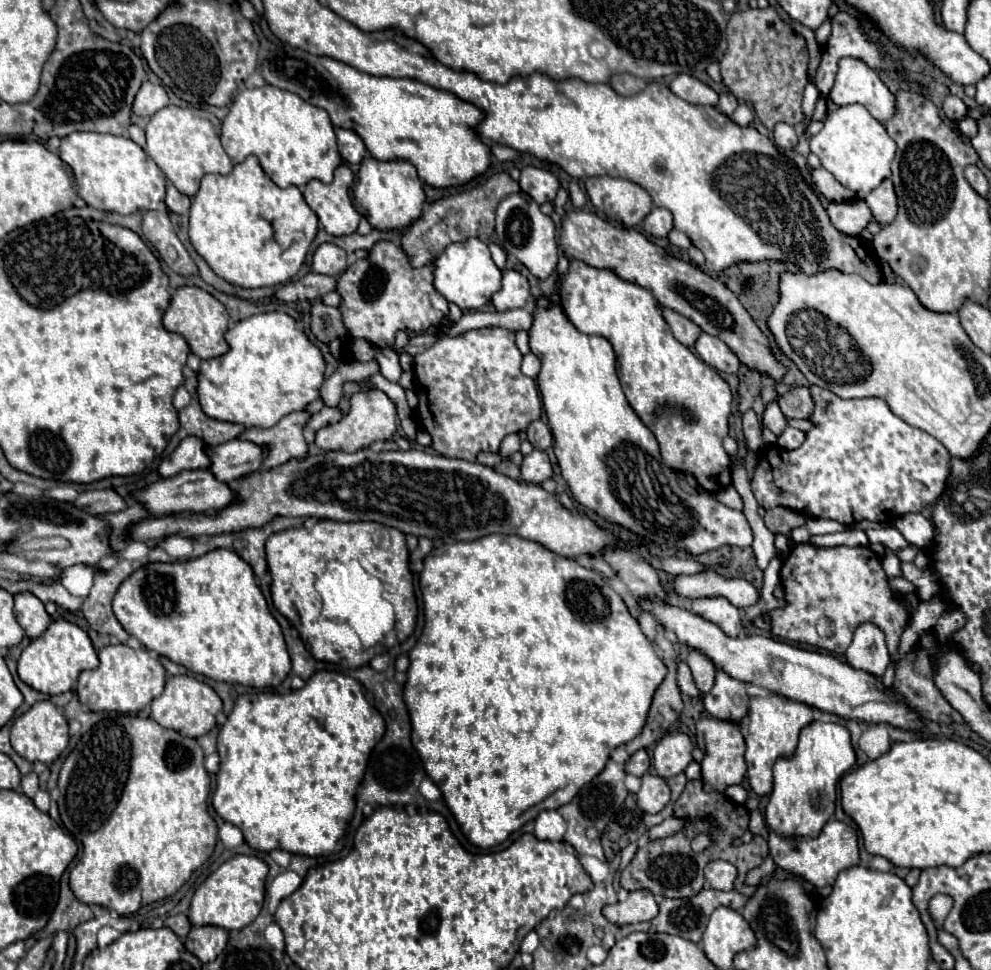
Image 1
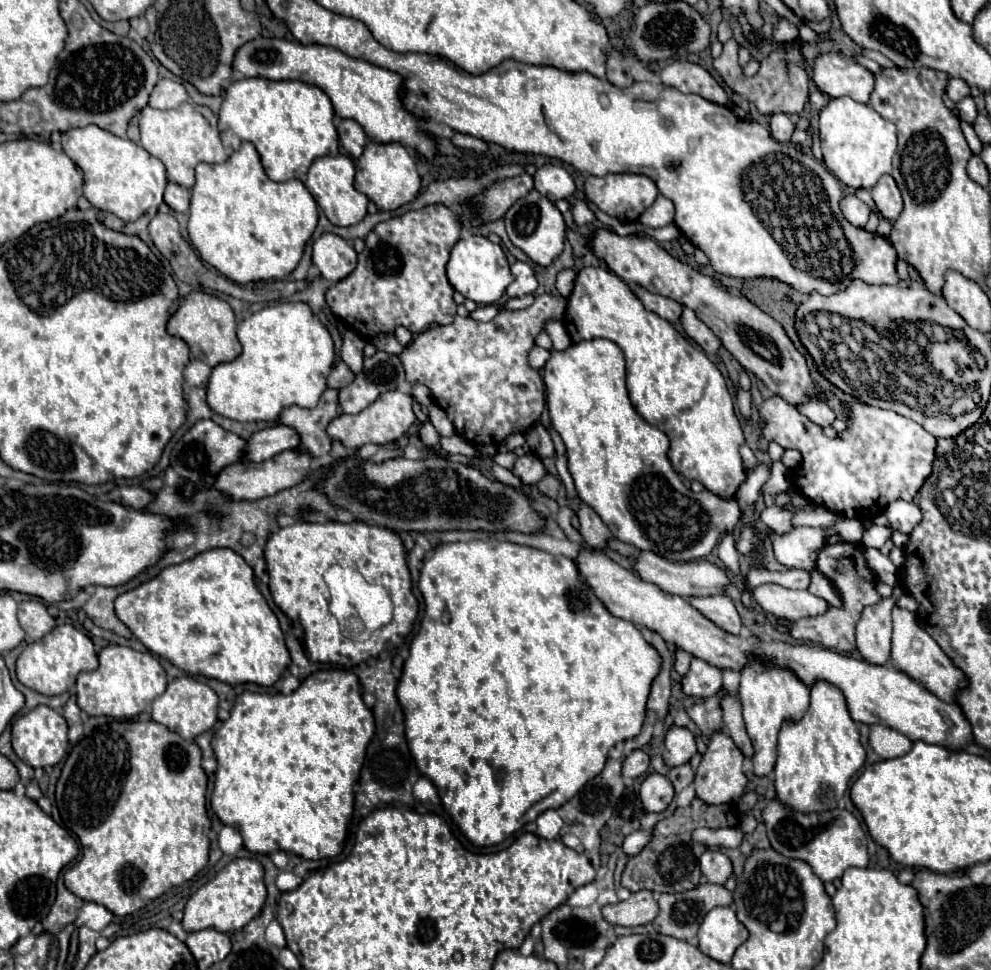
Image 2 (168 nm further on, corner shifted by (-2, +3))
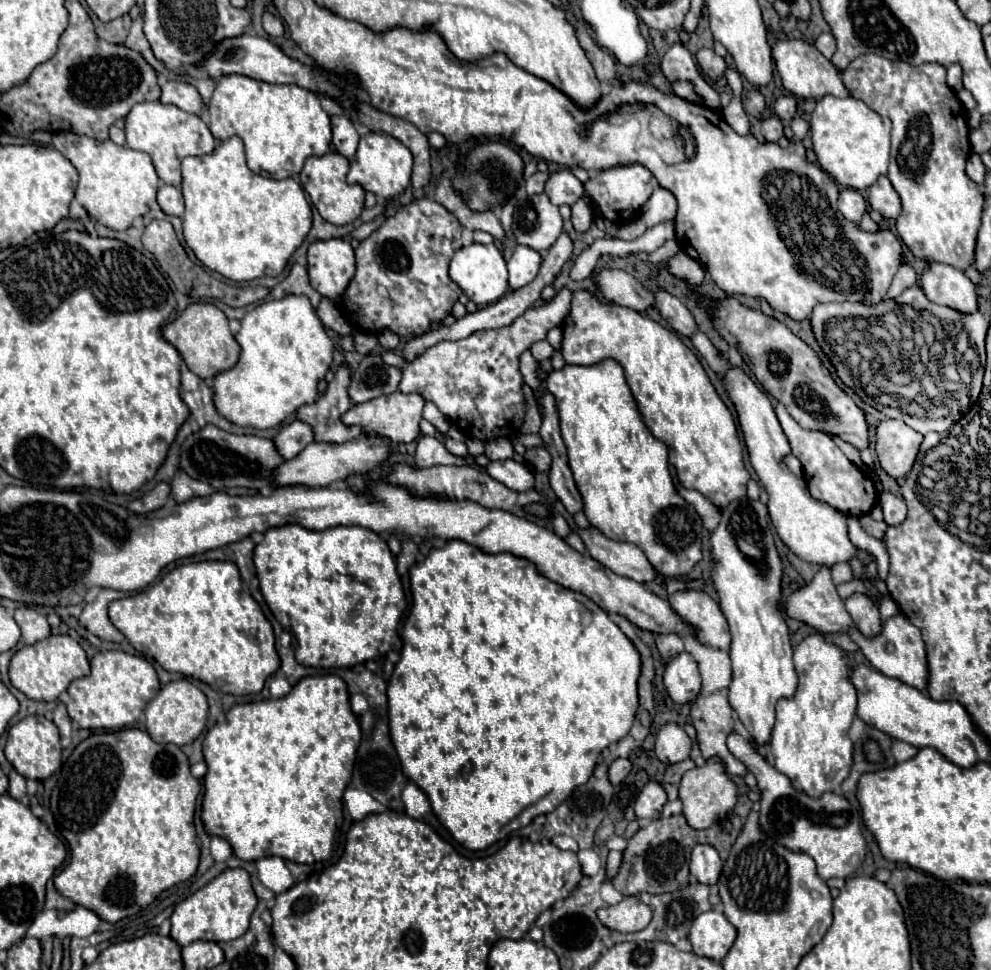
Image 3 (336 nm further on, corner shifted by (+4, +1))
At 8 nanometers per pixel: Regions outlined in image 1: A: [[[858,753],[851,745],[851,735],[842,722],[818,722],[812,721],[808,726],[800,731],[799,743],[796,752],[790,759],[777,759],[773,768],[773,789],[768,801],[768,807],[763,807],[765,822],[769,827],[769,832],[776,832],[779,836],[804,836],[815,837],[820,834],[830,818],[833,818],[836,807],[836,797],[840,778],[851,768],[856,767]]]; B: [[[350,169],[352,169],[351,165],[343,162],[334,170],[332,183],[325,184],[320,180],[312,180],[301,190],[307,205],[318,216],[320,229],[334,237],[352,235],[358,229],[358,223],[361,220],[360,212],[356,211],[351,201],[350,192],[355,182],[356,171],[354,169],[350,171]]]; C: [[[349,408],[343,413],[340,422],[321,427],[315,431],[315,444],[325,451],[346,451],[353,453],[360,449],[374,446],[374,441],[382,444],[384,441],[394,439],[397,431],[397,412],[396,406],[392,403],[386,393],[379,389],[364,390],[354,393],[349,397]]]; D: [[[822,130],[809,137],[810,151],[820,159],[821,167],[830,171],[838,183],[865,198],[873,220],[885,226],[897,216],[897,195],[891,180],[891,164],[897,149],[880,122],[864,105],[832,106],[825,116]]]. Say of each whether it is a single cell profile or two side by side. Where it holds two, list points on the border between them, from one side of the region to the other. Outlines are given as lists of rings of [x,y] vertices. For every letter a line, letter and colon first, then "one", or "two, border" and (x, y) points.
A: one
B: one
C: one
D: two, border (890, 178), (884, 178), (865, 198)

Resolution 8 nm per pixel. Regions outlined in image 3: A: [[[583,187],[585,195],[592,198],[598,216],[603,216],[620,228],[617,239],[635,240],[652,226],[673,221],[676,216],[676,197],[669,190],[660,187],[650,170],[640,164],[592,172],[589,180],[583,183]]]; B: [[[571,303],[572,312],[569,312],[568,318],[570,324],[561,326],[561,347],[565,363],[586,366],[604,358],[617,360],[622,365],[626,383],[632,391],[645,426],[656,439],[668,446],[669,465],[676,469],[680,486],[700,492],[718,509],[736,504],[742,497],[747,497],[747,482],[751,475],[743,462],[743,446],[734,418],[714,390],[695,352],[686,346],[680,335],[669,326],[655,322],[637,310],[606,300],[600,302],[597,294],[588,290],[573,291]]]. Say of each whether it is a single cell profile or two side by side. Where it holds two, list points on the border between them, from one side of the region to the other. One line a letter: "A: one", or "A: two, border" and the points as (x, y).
A: two, border (657, 184), (639, 209), (637, 216), (620, 228)
B: one

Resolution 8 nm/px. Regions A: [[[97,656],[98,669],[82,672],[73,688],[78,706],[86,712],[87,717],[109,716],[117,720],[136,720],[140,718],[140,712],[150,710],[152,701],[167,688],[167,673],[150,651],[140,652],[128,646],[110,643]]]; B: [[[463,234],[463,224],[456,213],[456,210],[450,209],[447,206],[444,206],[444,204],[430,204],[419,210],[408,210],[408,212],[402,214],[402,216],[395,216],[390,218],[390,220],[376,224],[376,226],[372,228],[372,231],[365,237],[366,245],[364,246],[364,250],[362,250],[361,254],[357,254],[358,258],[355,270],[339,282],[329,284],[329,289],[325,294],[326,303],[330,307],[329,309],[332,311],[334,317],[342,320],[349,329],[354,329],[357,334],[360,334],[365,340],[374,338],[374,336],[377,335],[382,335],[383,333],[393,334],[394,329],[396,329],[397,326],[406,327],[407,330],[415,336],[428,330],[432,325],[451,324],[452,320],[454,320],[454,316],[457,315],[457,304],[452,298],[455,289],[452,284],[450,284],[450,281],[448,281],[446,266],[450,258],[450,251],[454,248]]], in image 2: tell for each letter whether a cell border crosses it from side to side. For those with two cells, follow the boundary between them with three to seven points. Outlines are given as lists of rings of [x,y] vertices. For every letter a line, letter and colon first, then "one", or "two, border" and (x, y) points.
A: one
B: one

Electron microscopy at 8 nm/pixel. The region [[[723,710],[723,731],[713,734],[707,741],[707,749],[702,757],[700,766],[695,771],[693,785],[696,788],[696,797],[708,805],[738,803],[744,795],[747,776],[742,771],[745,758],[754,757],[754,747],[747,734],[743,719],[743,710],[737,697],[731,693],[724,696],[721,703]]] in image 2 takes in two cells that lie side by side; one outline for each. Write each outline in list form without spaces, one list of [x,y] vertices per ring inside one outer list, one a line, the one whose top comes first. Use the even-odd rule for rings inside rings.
[[[729,693],[724,696],[721,706],[723,710],[723,731],[732,738],[732,741],[745,758],[753,758],[755,751],[745,728],[743,710],[739,699]]]
[[[725,731],[713,734],[707,741],[707,749],[702,757],[700,766],[695,771],[693,785],[696,788],[696,797],[708,805],[720,805],[726,803],[738,803],[740,797],[744,795],[747,776],[742,771],[745,761],[744,755],[738,750],[736,744]]]

